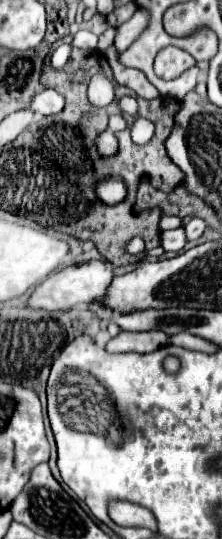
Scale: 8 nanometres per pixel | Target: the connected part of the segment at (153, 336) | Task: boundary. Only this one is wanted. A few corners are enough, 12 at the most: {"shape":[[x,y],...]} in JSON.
{"shape":[[160,331],[118,333],[108,353],[148,353],[166,345]]}

